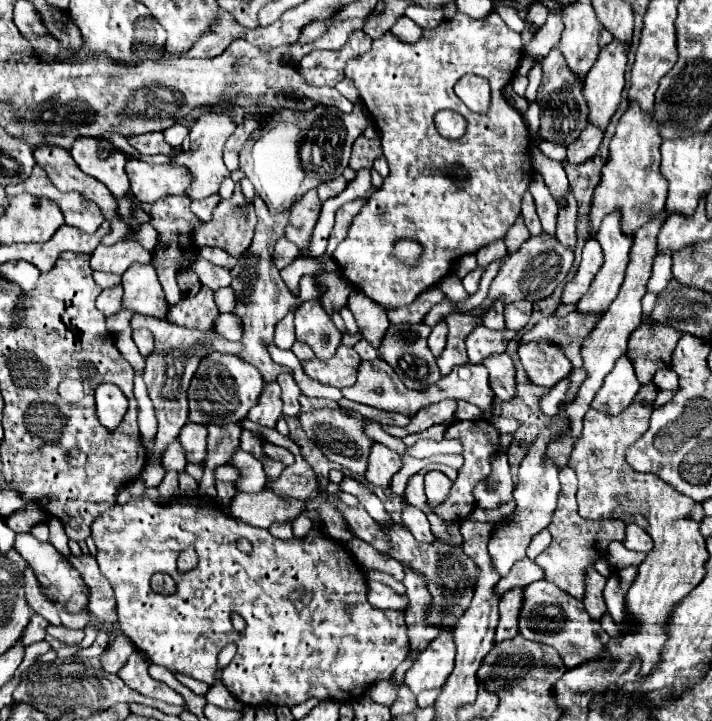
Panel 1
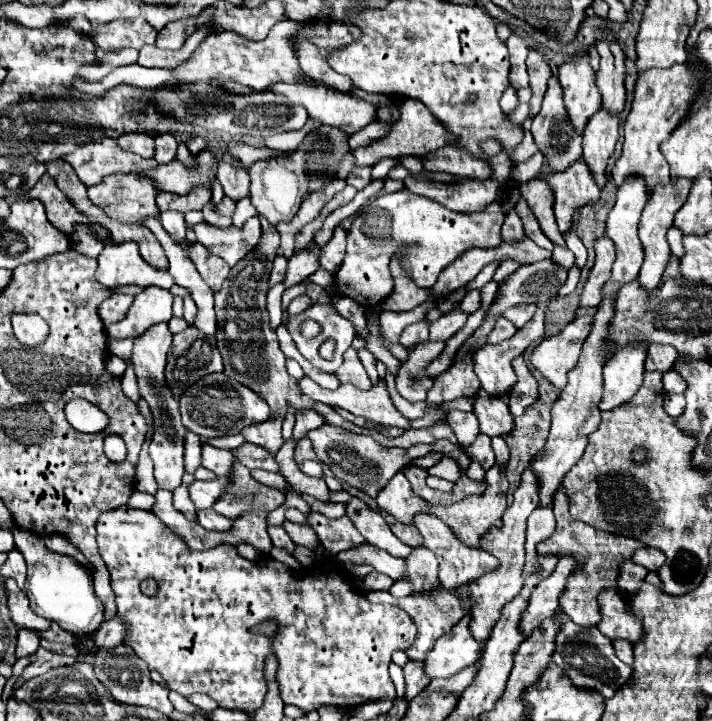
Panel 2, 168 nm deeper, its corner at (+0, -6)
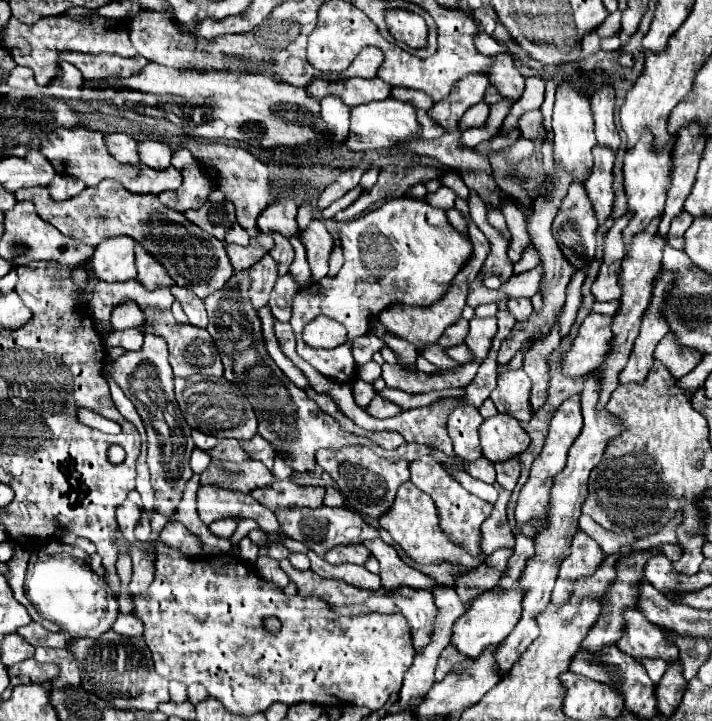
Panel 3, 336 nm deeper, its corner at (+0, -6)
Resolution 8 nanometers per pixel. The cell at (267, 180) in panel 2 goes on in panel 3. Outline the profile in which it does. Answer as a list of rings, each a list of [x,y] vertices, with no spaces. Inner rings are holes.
[[[282,198],[274,204],[266,206],[264,212],[258,216],[258,226],[264,232],[280,232],[284,236],[296,236],[298,224],[296,224],[296,204],[286,204]]]

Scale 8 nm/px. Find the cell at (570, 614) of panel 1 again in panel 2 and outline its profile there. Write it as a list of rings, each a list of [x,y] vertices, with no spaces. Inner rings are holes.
[[[558,610],[561,622],[560,632],[556,636],[556,652],[552,660],[568,674],[576,686],[594,688],[606,698],[610,698],[618,688],[632,679],[633,668],[620,661],[614,651],[612,640],[604,636],[598,628],[584,629],[576,625],[562,610]]]

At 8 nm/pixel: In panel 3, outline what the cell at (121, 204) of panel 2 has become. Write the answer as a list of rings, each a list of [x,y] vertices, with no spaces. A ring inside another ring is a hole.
[[[108,184],[84,188],[78,196],[68,200],[54,200],[46,186],[25,188],[15,192],[17,201],[34,202],[38,216],[58,228],[68,238],[80,240],[88,246],[98,246],[100,242],[116,236],[130,236],[142,244],[142,248],[154,254],[168,270],[172,280],[180,286],[190,286],[196,296],[206,298],[220,290],[232,276],[232,264],[228,262],[224,242],[216,240],[212,234],[198,226],[192,226],[180,212],[170,210],[160,204],[154,194],[132,194],[126,188],[108,188]]]

